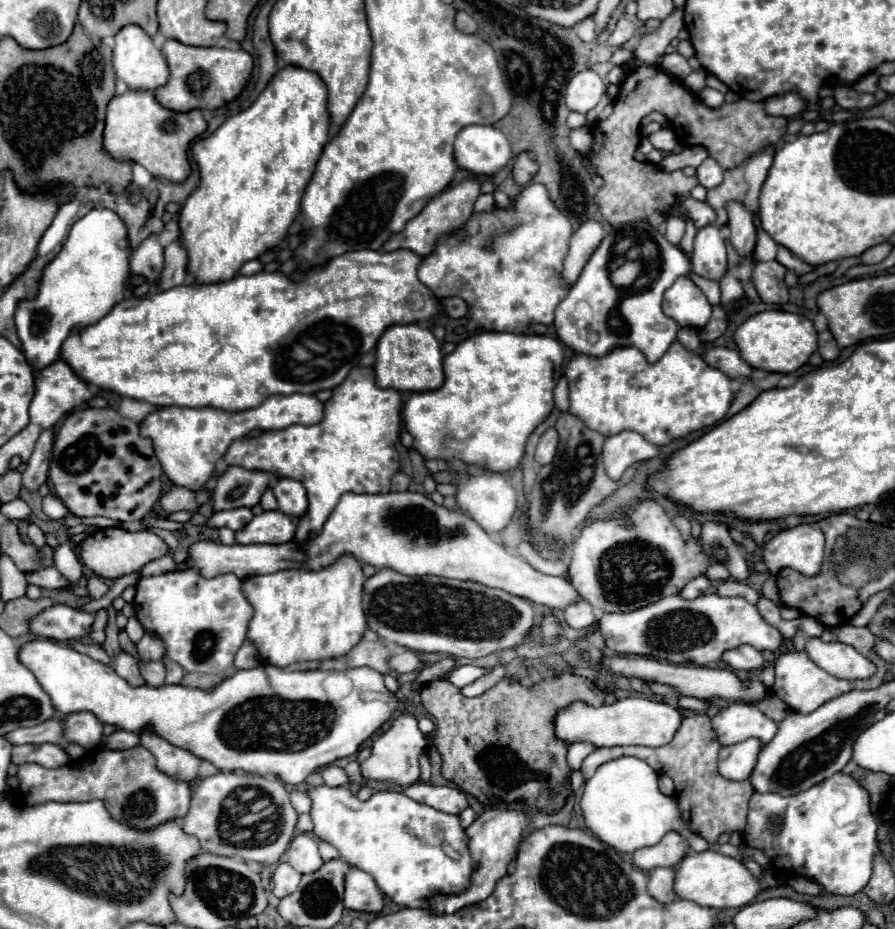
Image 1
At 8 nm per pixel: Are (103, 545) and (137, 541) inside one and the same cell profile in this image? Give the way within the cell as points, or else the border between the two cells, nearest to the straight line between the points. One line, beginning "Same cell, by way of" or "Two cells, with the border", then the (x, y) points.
Same cell, by way of (122, 551)

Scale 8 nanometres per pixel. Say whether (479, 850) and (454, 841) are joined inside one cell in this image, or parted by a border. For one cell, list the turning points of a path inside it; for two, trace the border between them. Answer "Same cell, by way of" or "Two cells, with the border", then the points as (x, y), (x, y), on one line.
Two cells, with the border (426, 907), (427, 899), (430, 896), (437, 893), (463, 892), (470, 885), (470, 876), (475, 868), (475, 862), (470, 856), (465, 829)

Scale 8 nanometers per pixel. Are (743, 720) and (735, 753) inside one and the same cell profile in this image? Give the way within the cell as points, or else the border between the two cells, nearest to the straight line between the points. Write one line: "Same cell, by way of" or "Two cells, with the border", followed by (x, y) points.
Two cells, with the border (721, 745), (737, 744), (738, 742), (747, 740), (751, 737), (759, 738), (765, 745)

